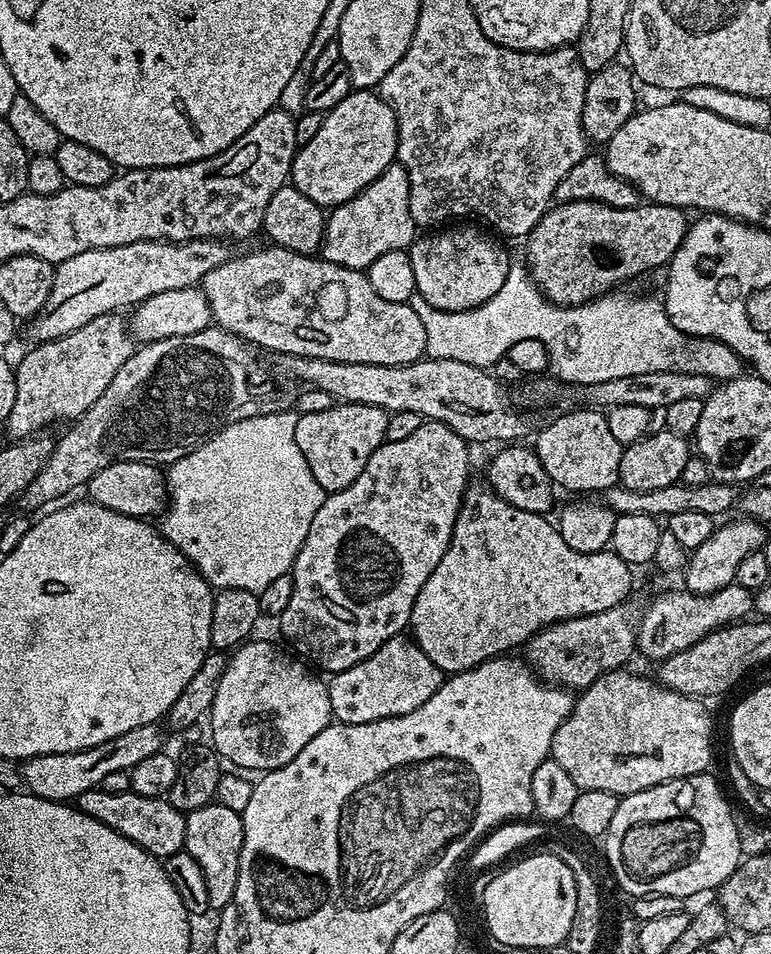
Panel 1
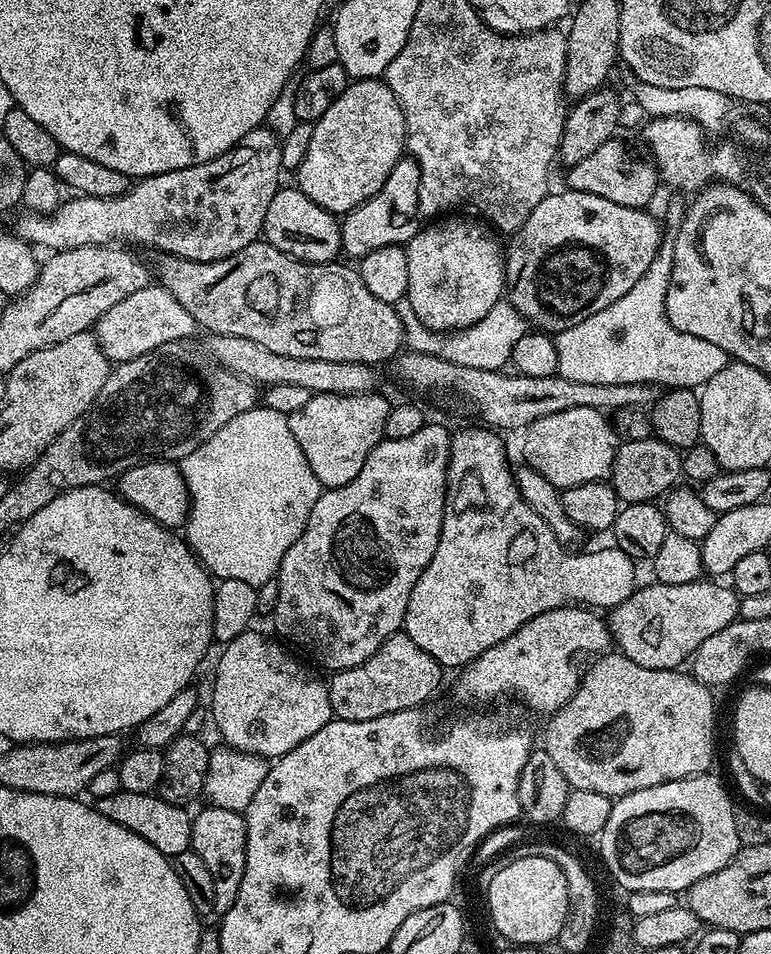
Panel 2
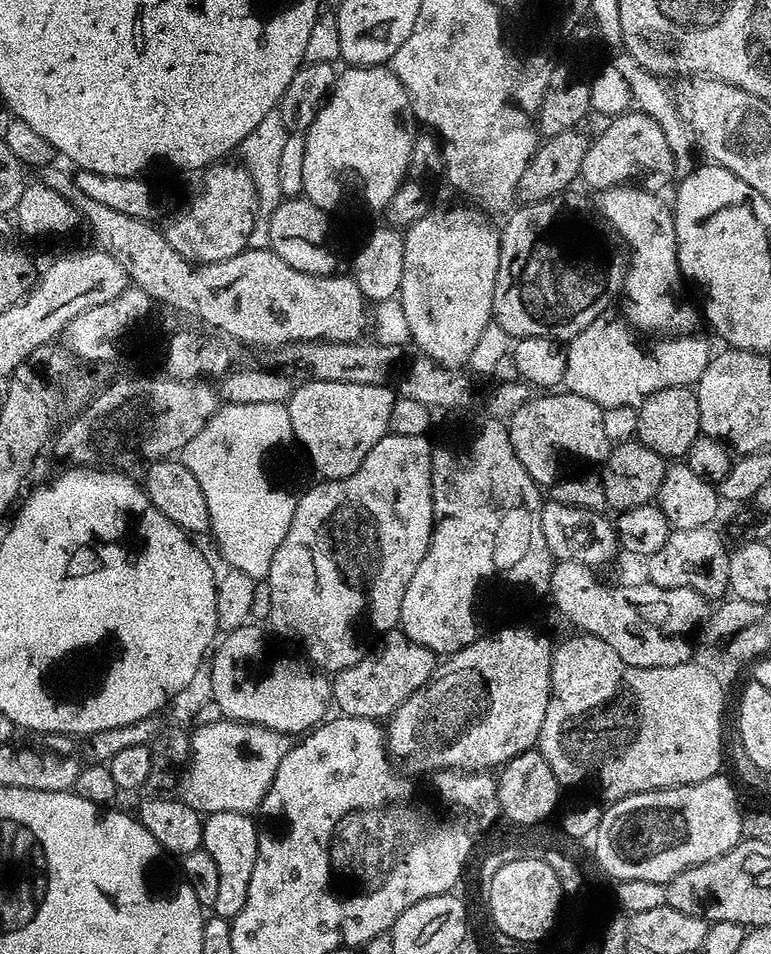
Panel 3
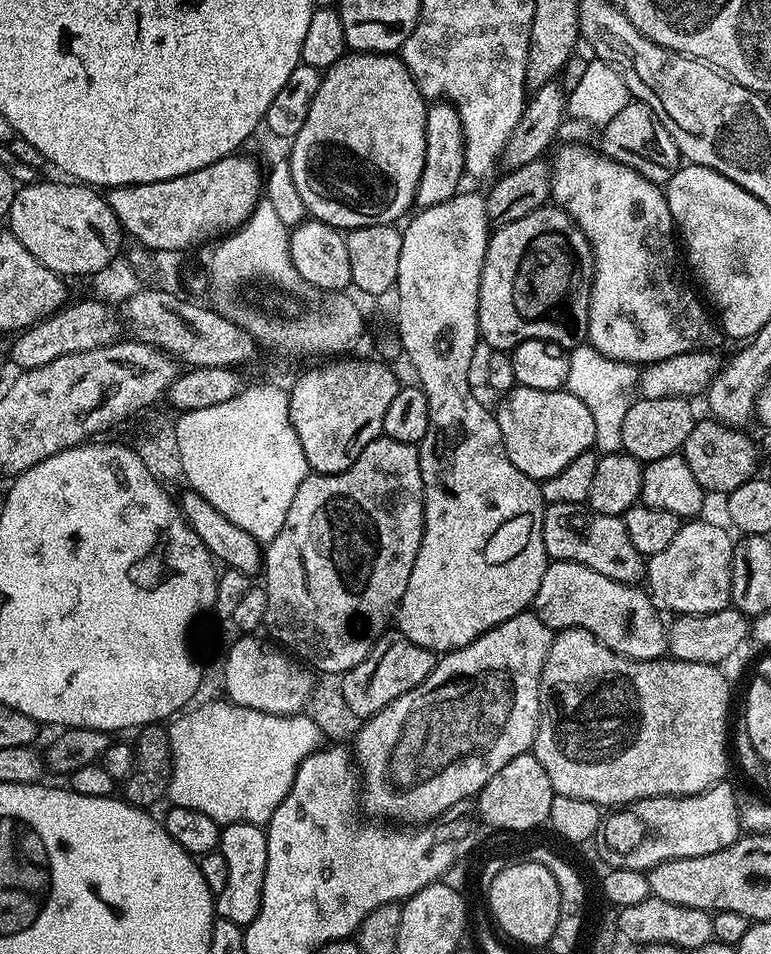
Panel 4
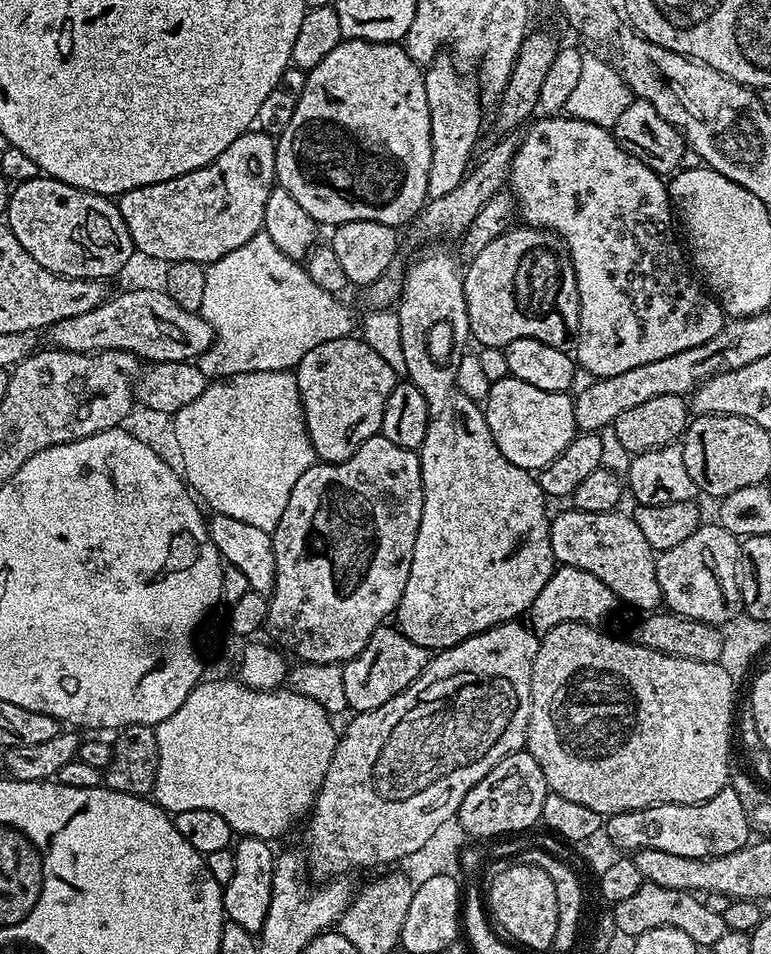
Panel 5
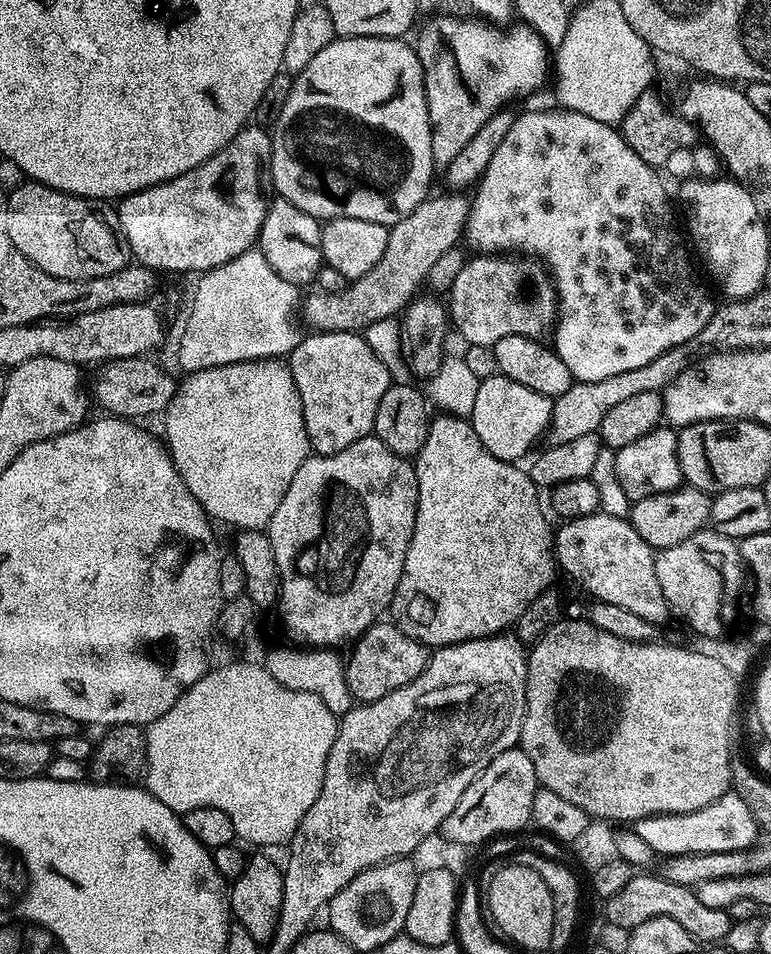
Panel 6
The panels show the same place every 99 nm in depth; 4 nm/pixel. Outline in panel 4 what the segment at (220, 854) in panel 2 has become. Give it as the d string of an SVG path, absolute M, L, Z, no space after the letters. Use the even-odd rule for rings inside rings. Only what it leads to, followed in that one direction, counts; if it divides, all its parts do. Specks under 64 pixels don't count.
M225 824L220 829L218 851L226 858L226 886L214 896L214 912L221 920L229 920L235 924L246 926L254 922L262 902L262 882L266 878L266 831L259 824Z

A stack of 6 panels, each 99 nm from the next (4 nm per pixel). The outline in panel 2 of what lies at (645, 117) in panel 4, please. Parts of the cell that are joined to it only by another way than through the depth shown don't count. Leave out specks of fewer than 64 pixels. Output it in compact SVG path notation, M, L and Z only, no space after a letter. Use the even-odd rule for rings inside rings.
M619 138L602 143L594 153L587 155L582 161L569 167L567 187L573 192L589 192L602 198L610 198L610 202L618 202L618 206L647 209L648 203L656 196L656 187L661 187L660 173L651 159L639 160Z

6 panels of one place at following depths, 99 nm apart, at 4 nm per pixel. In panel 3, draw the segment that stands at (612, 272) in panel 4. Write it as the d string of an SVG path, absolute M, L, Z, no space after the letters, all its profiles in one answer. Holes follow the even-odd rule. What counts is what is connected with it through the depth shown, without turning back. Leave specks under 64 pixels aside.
M639 186L605 188L599 193L595 211L628 243L630 259L626 264L623 295L632 305L628 308L627 323L641 333L653 332L656 338L683 336L701 327L702 316L692 304L679 300L680 263L676 249L676 218L663 195ZM600 212L601 213L600 213ZM632 251L632 256L631 252ZM641 328L641 329L640 329ZM644 331L644 332L643 332Z

